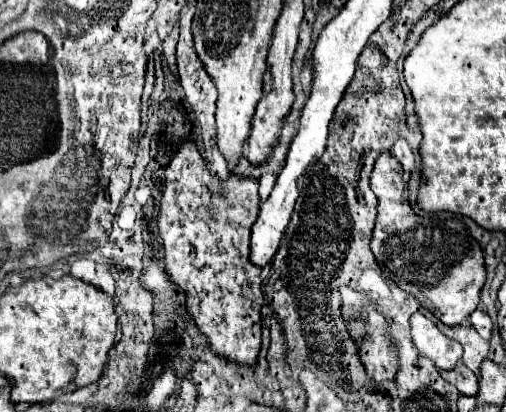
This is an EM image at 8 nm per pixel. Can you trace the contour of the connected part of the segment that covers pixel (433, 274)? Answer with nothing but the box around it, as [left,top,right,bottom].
[370,152,486,326]

